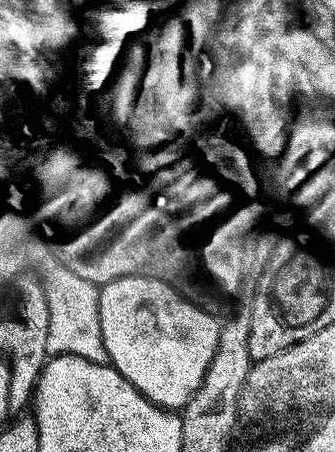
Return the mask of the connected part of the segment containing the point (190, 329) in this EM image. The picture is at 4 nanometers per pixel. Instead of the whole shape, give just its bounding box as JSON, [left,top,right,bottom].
[105,278,219,400]

